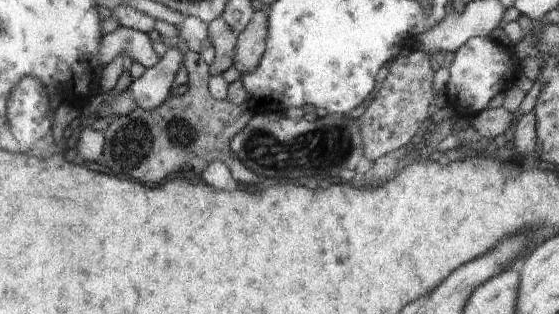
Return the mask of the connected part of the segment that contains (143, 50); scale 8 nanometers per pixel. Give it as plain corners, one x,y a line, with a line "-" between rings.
120,26
102,38
98,46
98,60
104,68
122,54
126,57
127,63
139,62
145,68
156,66
161,59
154,52
148,34

